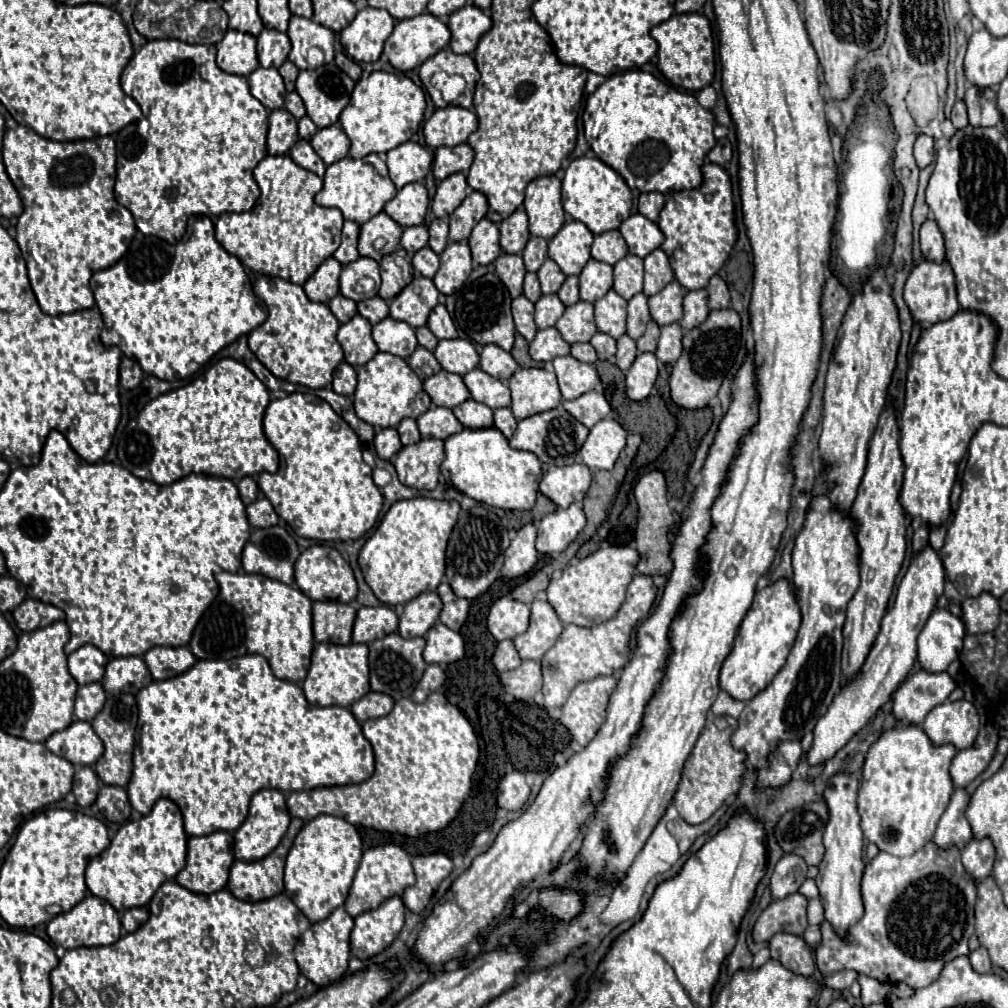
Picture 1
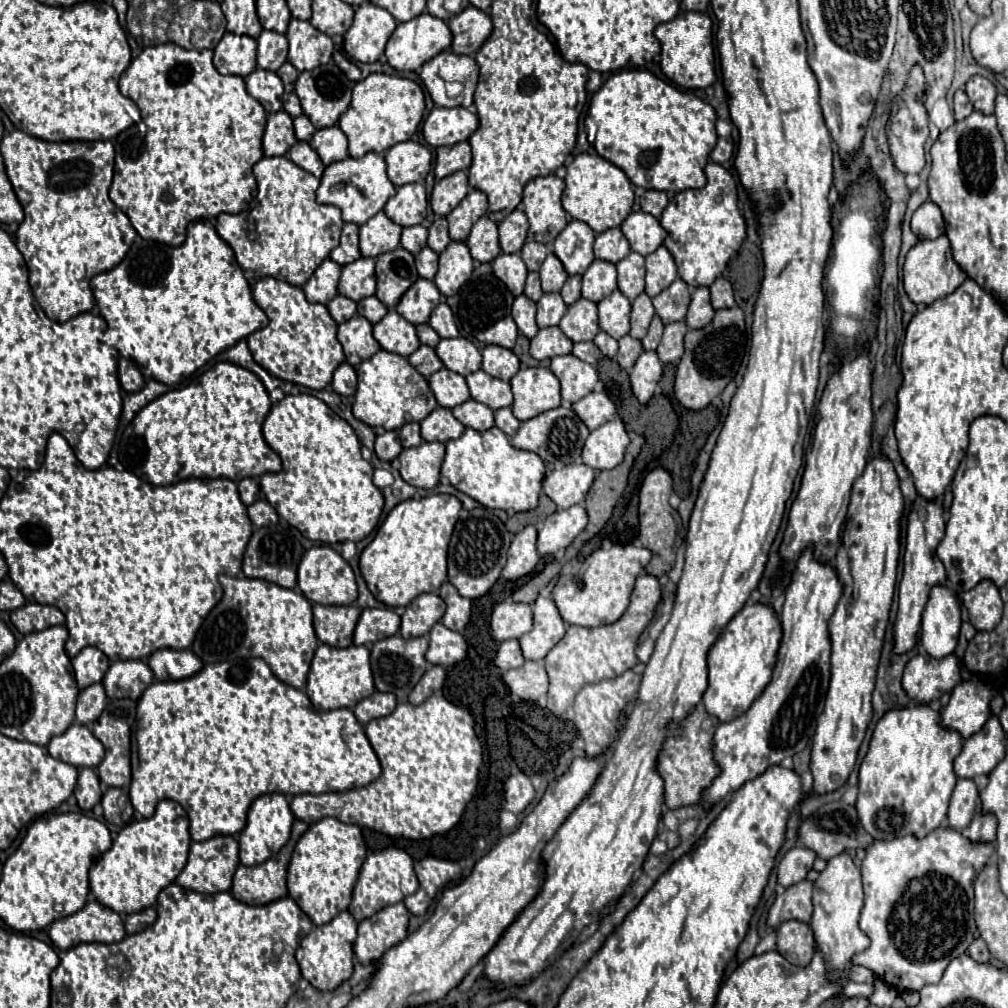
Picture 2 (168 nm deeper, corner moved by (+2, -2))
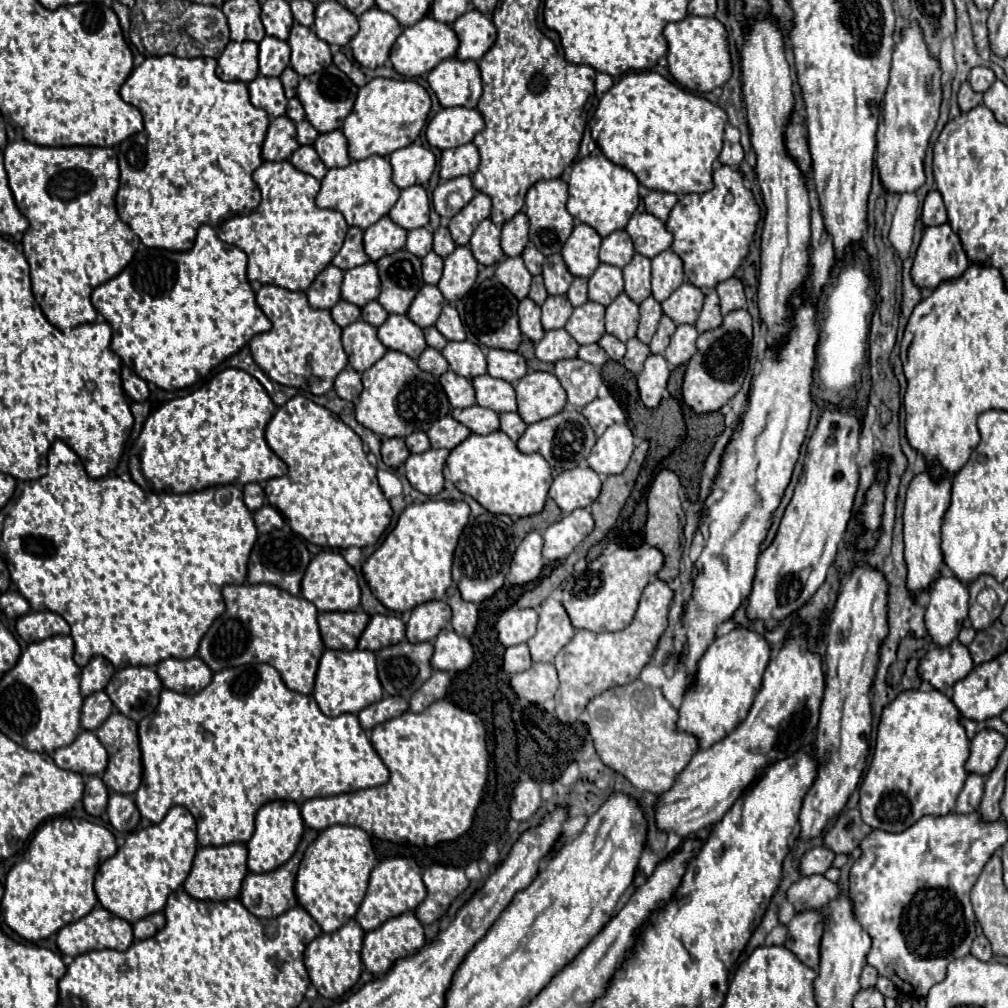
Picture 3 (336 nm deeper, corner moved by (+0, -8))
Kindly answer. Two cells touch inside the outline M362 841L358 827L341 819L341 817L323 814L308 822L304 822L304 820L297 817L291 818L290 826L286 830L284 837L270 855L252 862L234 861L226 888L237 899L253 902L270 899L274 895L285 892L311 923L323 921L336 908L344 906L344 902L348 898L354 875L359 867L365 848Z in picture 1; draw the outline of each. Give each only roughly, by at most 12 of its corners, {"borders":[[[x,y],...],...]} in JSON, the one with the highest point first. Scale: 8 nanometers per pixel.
{"borders":[[[305,822],[285,894],[311,921],[344,906],[363,855],[358,827]],[[304,820],[290,826],[272,853],[257,861],[235,860],[229,892],[263,901],[285,892],[286,857]]]}

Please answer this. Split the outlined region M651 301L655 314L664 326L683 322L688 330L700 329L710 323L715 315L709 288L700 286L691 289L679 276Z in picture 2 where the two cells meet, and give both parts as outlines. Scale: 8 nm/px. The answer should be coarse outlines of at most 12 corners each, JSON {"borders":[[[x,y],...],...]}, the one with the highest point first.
{"borders":[[[679,276],[651,298],[662,324],[684,322],[692,289]],[[709,288],[692,289],[684,324],[700,329],[715,315]]]}

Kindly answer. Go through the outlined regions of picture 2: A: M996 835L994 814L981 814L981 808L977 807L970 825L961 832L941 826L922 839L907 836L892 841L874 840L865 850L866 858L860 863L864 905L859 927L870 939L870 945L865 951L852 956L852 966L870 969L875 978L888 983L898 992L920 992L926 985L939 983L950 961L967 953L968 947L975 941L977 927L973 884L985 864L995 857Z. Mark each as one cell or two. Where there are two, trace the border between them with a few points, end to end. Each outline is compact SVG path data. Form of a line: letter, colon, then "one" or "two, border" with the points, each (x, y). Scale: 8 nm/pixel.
A: two, border (961, 832), (965, 838), (973, 843), (990, 842), (993, 844)

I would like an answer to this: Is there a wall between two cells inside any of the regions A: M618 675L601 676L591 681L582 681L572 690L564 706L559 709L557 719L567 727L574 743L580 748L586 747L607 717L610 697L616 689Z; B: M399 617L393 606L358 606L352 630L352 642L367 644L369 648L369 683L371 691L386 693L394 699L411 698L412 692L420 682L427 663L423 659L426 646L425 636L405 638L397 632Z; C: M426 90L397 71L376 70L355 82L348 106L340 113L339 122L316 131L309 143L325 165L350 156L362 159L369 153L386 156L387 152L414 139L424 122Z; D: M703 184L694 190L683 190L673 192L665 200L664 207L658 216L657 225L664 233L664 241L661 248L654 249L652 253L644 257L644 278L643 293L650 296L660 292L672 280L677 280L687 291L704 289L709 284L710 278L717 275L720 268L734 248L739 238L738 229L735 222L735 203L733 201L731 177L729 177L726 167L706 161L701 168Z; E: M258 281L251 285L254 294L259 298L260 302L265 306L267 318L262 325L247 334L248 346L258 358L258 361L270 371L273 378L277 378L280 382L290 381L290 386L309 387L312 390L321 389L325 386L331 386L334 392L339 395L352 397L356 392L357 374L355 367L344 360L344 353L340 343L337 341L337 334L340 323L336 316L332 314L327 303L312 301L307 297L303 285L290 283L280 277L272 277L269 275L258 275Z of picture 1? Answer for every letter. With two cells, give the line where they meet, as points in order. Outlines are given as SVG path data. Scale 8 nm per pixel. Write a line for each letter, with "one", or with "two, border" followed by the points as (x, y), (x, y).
A: one
B: two, border (396, 632), (389, 632), (382, 637), (371, 640), (367, 644)
C: two, border (339, 122), (339, 125), (349, 138), (349, 155)
D: two, border (661, 247), (661, 250), (668, 257), (675, 279)
E: two, border (343, 359), (334, 369), (330, 384)

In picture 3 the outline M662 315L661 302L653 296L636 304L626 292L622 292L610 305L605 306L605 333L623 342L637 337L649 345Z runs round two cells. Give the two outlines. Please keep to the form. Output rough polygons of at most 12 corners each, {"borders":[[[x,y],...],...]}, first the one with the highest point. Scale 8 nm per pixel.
{"borders":[[[622,292],[605,306],[605,333],[635,337],[639,304]],[[653,296],[639,304],[635,337],[649,345],[663,315]]]}

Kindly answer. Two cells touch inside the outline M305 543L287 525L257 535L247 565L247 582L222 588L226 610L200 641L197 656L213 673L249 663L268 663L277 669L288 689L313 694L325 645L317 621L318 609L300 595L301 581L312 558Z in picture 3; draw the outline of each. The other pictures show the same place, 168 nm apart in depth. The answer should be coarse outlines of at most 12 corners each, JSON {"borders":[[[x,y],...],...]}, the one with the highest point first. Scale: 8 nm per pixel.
{"borders":[[[287,525],[258,534],[247,583],[299,596],[312,558]],[[267,583],[225,585],[197,656],[249,663],[313,694],[325,650],[315,605]]]}

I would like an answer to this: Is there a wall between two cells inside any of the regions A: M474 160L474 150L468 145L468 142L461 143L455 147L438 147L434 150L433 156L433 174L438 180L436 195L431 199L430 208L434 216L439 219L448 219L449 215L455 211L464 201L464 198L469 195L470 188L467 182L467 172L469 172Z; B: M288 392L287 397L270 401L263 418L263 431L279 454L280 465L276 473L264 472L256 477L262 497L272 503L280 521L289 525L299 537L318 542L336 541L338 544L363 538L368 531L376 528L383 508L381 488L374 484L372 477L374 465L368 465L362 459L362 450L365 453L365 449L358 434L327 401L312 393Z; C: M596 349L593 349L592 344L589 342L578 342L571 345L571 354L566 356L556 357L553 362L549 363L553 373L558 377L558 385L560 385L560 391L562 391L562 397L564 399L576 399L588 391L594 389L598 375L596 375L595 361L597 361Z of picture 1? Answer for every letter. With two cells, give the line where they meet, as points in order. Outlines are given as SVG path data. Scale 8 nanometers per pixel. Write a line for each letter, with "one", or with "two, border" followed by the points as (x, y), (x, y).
A: two, border (465, 175), (461, 172), (454, 172), (438, 181)
B: one
C: two, border (571, 353), (579, 360), (594, 365)

